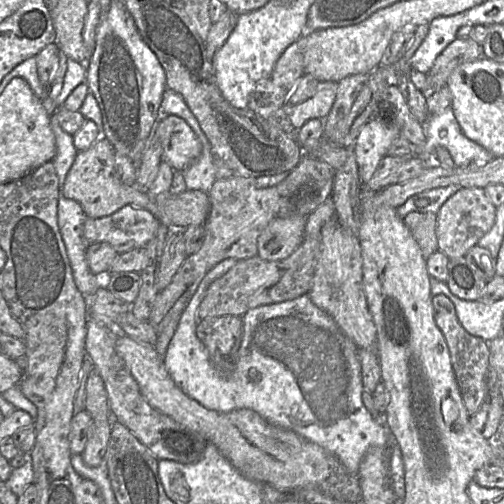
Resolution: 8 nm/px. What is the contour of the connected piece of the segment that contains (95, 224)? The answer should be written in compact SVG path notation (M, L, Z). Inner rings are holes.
M125 205L105 217L88 217L83 236L88 244L106 242L121 254L145 247L155 237L160 224L160 220L151 211Z

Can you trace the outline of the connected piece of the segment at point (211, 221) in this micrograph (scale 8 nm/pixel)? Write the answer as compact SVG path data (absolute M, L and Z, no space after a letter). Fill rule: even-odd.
M303 154L298 165L282 182L273 187L258 188L255 178L237 174L215 180L208 192L211 208L203 224L205 237L201 248L186 258L170 284L159 291L154 300L148 322L157 335L172 319L181 318L199 284L215 265L227 258L243 260L257 255L258 237L276 217L281 200L311 178L316 162L312 156Z

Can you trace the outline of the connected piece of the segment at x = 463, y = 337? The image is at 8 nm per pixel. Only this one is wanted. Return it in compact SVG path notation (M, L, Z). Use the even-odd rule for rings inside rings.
M443 294L432 297L433 315L449 348L451 363L464 405L469 416L474 415L489 394L488 366L489 343L469 334L459 323L455 307L451 300Z

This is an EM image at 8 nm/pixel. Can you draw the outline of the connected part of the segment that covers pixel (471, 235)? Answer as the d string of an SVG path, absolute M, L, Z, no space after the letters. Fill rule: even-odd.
M484 188L459 189L444 202L437 213L438 250L449 259L464 257L494 225L496 208L486 196Z

